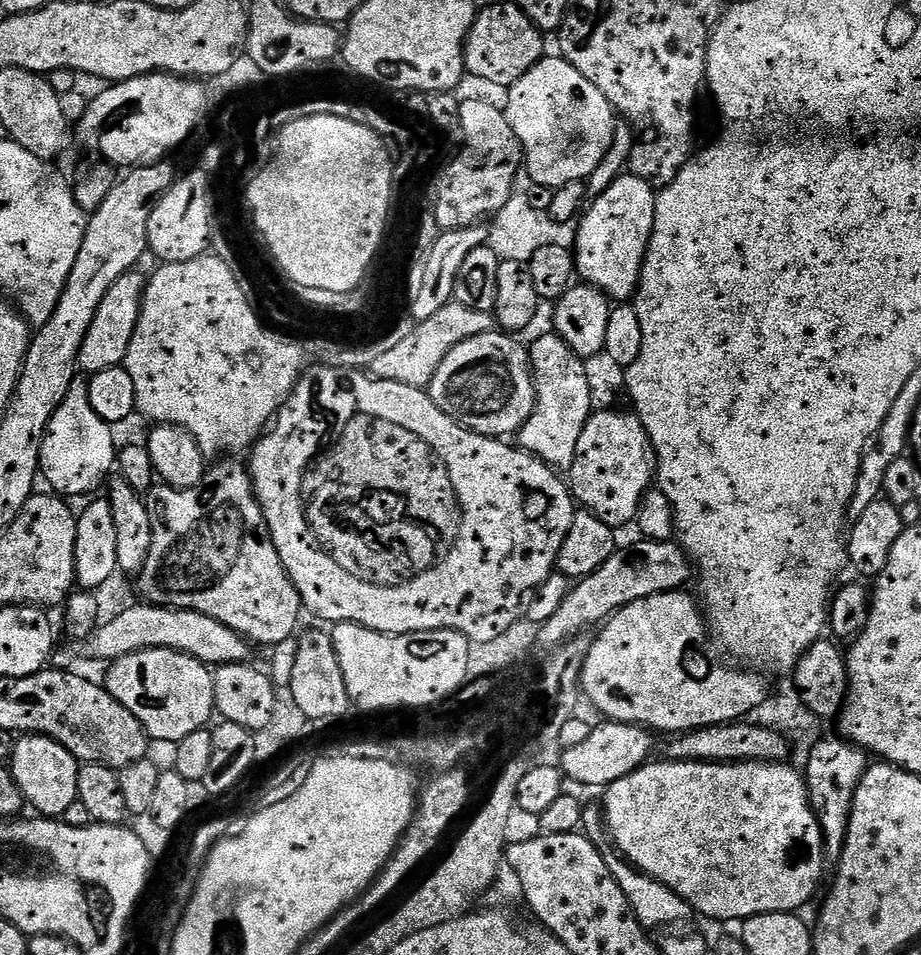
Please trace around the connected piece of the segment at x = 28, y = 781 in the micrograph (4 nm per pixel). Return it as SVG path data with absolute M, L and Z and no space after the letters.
M24 734L15 741L10 757L10 771L20 793L44 818L60 818L78 798L78 770L81 761L58 741L39 734Z

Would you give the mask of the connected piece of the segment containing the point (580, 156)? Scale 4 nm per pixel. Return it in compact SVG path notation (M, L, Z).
M556 54L545 55L539 60L518 83L507 89L508 104L506 111L510 126L514 126L514 134L518 134L520 144L524 148L526 172L529 172L531 183L541 184L552 189L561 188L575 180L587 181L598 170L602 158L612 145L618 125L618 113L612 104L590 82L590 78L582 78L582 74L569 60Z

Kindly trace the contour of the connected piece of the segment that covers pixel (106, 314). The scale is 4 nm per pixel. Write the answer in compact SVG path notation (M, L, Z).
M136 270L128 272L122 278L118 278L118 282L110 286L110 290L106 290L106 298L102 298L102 306L98 306L98 314L94 314L94 322L90 322L90 330L80 351L79 367L85 373L101 372L123 365L126 350L130 350L130 338L134 338L134 330L138 326L140 304L144 301L146 280L138 273L139 271Z

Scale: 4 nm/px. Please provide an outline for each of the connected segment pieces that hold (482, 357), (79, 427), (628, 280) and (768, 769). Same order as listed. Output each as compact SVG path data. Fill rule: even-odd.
M500 330L483 332L450 350L450 354L438 366L430 385L430 395L446 414L450 414L464 428L483 436L508 438L508 435L519 433L522 425L532 416L536 408L536 382L532 378L532 361L527 347L519 344L517 337L505 334Z
M77 374L71 382L68 396L62 406L55 411L44 432L44 440L40 444L40 472L44 476L53 493L69 498L76 495L91 495L101 483L107 481L106 476L115 467L118 458L118 446L114 444L113 427L99 418L88 398L88 380L85 375Z
M621 174L597 196L600 197L587 205L578 220L580 229L574 243L576 270L583 283L602 289L609 300L628 302L639 289L644 259L652 241L657 193L642 178Z
M661 759L661 764L649 762L638 770L618 778L618 782L603 789L602 820L610 833L610 840L621 856L629 864L640 869L646 876L652 876L662 882L674 894L678 894L693 913L701 912L708 920L737 920L743 922L758 914L775 912L799 913L800 907L811 898L820 884L820 875L824 872L824 835L818 818L812 812L808 800L808 782L801 769L791 768L788 762L741 762L738 764L708 764L704 760L669 760Z

